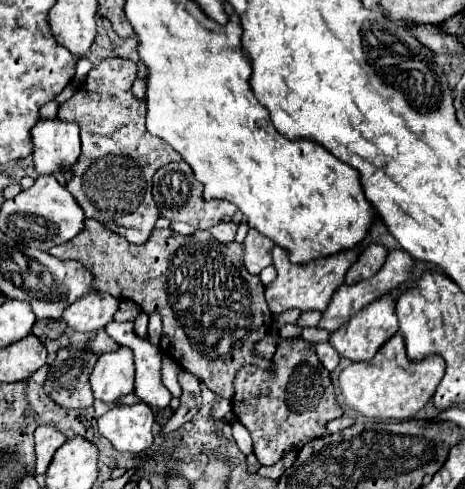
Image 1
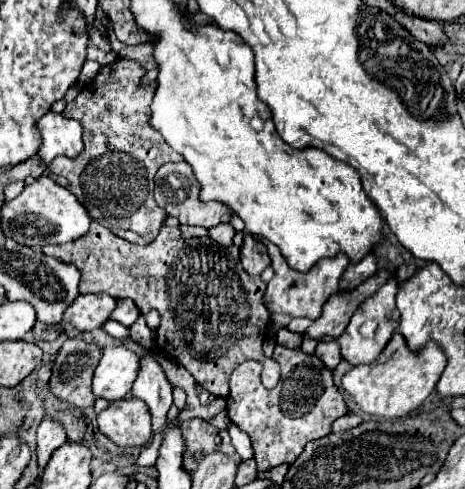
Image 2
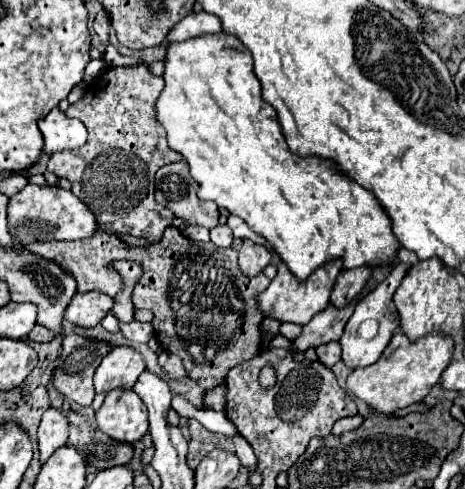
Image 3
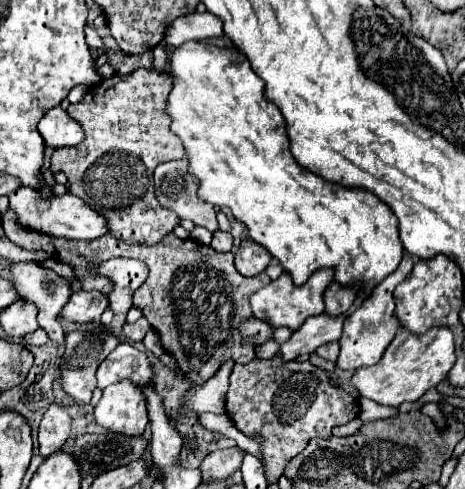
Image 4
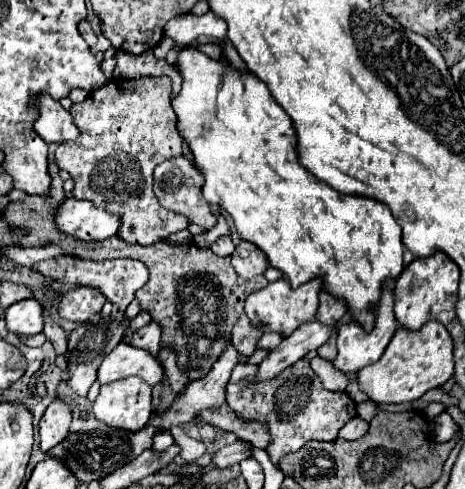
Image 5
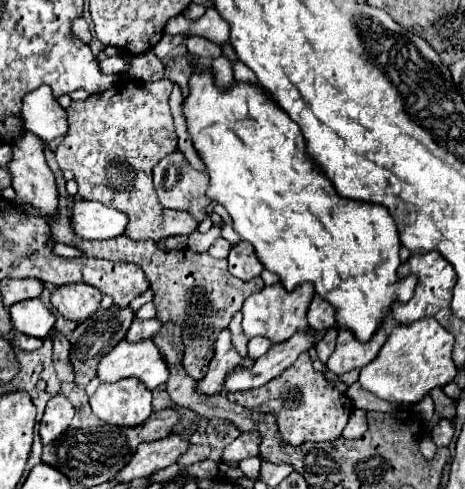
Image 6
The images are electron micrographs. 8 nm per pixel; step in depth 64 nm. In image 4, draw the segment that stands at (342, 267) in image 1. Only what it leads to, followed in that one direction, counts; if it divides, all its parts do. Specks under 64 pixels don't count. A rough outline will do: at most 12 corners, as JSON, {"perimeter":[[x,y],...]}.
{"perimeter":[[332,270],[284,272],[250,296],[252,316],[296,330],[324,312]]}

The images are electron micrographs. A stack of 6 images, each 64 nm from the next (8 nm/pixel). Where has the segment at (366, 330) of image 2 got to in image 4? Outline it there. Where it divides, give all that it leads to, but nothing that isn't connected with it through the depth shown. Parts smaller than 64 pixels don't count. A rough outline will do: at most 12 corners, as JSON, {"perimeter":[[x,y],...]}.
{"perimeter":[[404,256],[344,320],[342,370],[376,364],[400,322],[394,288],[414,262]]}

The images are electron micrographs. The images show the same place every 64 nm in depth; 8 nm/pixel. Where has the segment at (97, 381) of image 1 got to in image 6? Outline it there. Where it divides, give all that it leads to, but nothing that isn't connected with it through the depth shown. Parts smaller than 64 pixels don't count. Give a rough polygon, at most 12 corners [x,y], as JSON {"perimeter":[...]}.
{"perimeter":[[150,338],[122,340],[100,360],[100,382],[136,376],[154,390],[170,370]]}

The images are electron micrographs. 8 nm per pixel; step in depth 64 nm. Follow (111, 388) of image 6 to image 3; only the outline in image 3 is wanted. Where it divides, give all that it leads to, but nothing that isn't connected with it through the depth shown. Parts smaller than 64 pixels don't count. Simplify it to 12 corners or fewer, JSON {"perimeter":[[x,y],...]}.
{"perimeter":[[114,388],[96,410],[98,428],[138,442],[148,414],[134,390]]}

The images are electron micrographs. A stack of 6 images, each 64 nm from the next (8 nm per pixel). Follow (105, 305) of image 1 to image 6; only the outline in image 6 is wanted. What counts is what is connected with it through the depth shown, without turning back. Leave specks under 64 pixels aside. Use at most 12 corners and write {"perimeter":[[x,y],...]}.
{"perimeter":[[66,284],[50,304],[66,320],[82,322],[100,308],[100,290]]}

